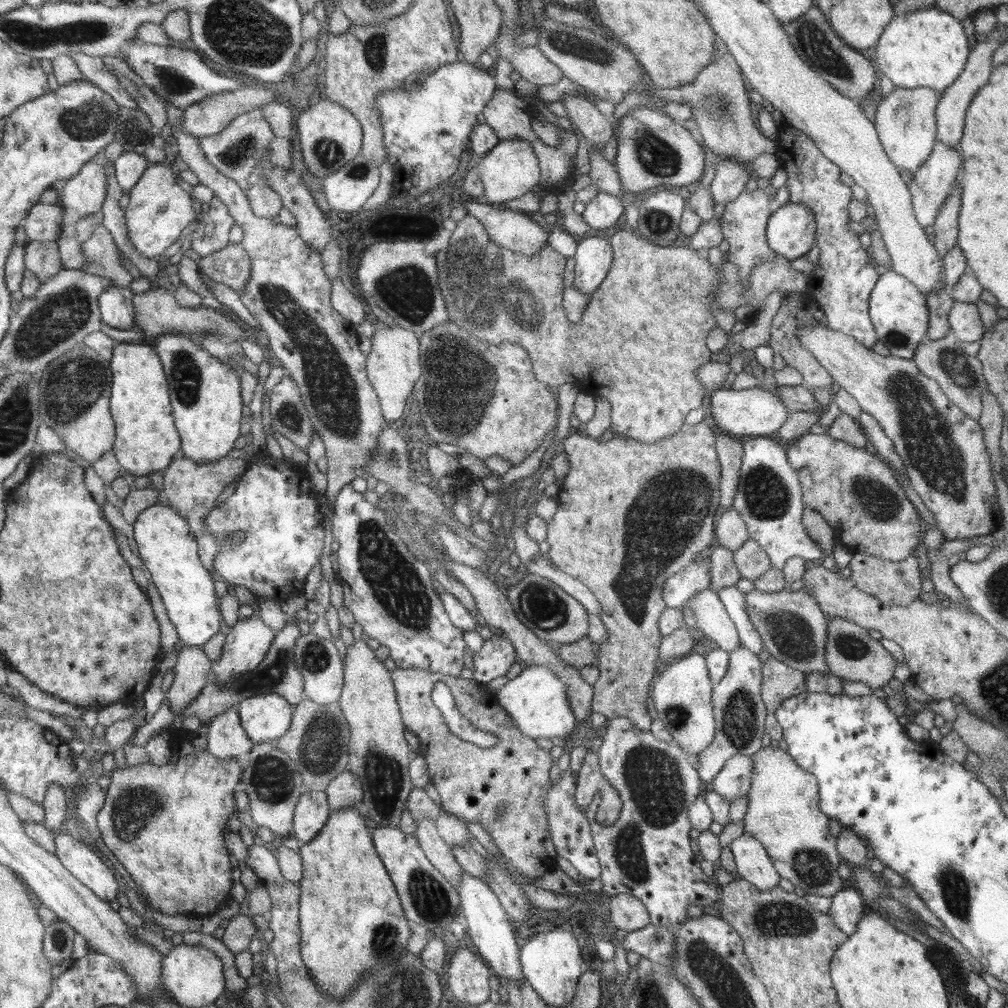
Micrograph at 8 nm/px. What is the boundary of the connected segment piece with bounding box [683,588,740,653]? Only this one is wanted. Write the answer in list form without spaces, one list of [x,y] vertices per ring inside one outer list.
[[[712,588],[701,590],[691,596],[684,607],[688,607],[694,613],[697,628],[704,633],[706,640],[712,639],[727,653],[738,649],[740,640],[734,621],[726,612],[716,591]]]

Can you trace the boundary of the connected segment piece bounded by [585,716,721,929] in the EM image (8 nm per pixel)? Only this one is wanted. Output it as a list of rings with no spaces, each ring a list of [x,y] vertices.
[[[625,716],[609,719],[605,735],[598,749],[598,760],[602,775],[618,791],[623,802],[620,814],[614,824],[600,824],[596,806],[598,798],[586,808],[585,815],[591,826],[593,850],[601,866],[599,879],[603,892],[611,898],[618,894],[630,894],[645,904],[649,912],[650,924],[677,929],[690,918],[686,909],[690,904],[713,911],[715,902],[721,898],[720,888],[714,878],[708,877],[700,868],[700,860],[690,848],[689,832],[693,826],[688,818],[689,806],[703,794],[704,783],[698,771],[678,747],[676,742],[658,740],[651,731],[640,730]]]

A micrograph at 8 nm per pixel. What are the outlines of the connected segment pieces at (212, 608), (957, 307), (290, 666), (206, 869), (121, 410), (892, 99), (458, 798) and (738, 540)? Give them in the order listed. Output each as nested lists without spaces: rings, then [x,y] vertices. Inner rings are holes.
[[[154,504],[140,512],[134,527],[140,558],[152,575],[165,609],[186,646],[202,646],[219,633],[222,615],[214,580],[200,562],[198,548],[190,526],[172,508]]]
[[[955,302],[950,309],[950,332],[960,342],[977,342],[986,331],[985,324],[980,318],[974,303]]]
[[[305,607],[300,609],[289,621],[284,628],[276,632],[274,642],[266,653],[264,660],[250,672],[242,673],[236,680],[227,682],[226,684],[216,684],[210,680],[206,686],[200,691],[200,694],[192,700],[189,705],[182,710],[183,716],[196,716],[201,721],[208,724],[214,717],[218,717],[229,708],[237,706],[245,698],[252,698],[260,694],[279,694],[285,698],[291,705],[298,704],[304,697],[304,679],[301,677],[297,664],[293,660],[293,649],[296,647],[296,640],[301,636],[297,626],[297,621],[306,621],[309,610]]]
[[[193,748],[180,751],[176,764],[172,764],[172,762],[174,762],[174,756],[171,756],[168,763],[162,766],[147,762],[146,764],[129,765],[126,769],[115,770],[114,774],[110,776],[111,784],[105,794],[105,803],[97,816],[100,840],[104,846],[104,851],[111,855],[111,858],[129,879],[135,904],[138,905],[138,908],[142,908],[141,901],[146,899],[152,908],[162,912],[162,914],[176,916],[185,913],[191,916],[208,916],[216,913],[220,904],[230,898],[230,888],[232,888],[233,883],[231,877],[232,866],[228,857],[230,852],[226,848],[223,832],[229,829],[226,825],[228,817],[232,814],[238,814],[234,800],[234,786],[241,782],[243,769],[238,765],[236,757],[220,760],[207,750],[198,752],[194,751]]]
[[[117,342],[110,361],[112,376],[114,376],[110,412],[115,422],[115,441],[111,451],[115,454],[123,472],[142,477],[148,476],[150,472],[164,471],[180,453],[181,438],[174,424],[168,381],[160,357],[153,346],[147,342]]]
[[[896,87],[890,94],[876,100],[875,129],[888,159],[900,170],[916,172],[928,159],[937,141],[936,107],[942,93],[932,88]]]
[[[396,667],[393,671],[391,671],[391,677],[395,686],[395,691],[397,694],[397,703],[398,703],[398,710],[400,711],[403,725],[407,730],[410,730],[410,732],[414,732],[416,736],[420,740],[420,753],[425,758],[426,764],[428,765],[428,774],[430,775],[430,782],[436,787],[436,790],[438,790],[440,796],[441,796],[441,803],[443,810],[446,810],[454,815],[456,815],[460,819],[464,819],[467,822],[474,822],[476,824],[480,824],[484,830],[487,831],[487,833],[492,837],[492,840],[494,840],[494,844],[498,847],[498,850],[501,852],[501,856],[495,856],[492,853],[489,853],[490,856],[495,857],[495,860],[486,860],[487,865],[487,871],[485,872],[485,880],[484,877],[480,878],[482,881],[486,881],[489,884],[489,887],[492,889],[496,897],[498,897],[498,901],[500,902],[500,905],[502,905],[502,908],[506,911],[506,914],[508,915],[509,920],[512,922],[526,922],[531,916],[532,907],[534,906],[527,898],[527,896],[524,894],[524,891],[520,887],[520,883],[526,883],[531,884],[536,881],[536,879],[540,878],[541,876],[544,876],[546,872],[553,870],[557,867],[556,865],[556,857],[557,852],[555,851],[554,843],[551,839],[551,832],[549,829],[549,824],[547,821],[546,811],[544,808],[544,800],[546,800],[546,795],[548,792],[548,789],[551,787],[550,782],[550,768],[552,768],[552,757],[549,754],[549,751],[546,749],[542,749],[536,745],[536,741],[534,739],[529,739],[528,737],[525,737],[522,732],[519,731],[519,728],[516,726],[516,723],[514,722],[514,719],[500,706],[500,703],[498,702],[498,699],[496,699],[496,694],[493,694],[488,688],[486,688],[486,685],[484,683],[480,683],[477,680],[474,679],[464,679],[460,676],[450,676],[447,674],[440,674],[439,672],[430,672],[427,670],[424,670],[423,668],[398,668]],[[438,682],[446,683],[449,686],[449,689],[451,690],[452,696],[454,697],[457,709],[460,711],[460,714],[465,718],[468,719],[470,723],[472,723],[476,728],[479,728],[480,730],[483,730],[484,732],[489,732],[492,734],[495,734],[500,742],[498,742],[496,745],[494,745],[491,748],[482,748],[474,743],[464,741],[460,739],[460,737],[456,736],[446,724],[445,718],[442,716],[442,713],[438,708],[436,708],[436,705],[433,703],[433,700],[431,698],[431,693],[433,686]],[[500,803],[504,803],[505,807],[507,808],[505,812],[498,812],[497,808],[499,807]]]
[[[733,509],[725,510],[718,520],[716,526],[715,539],[720,547],[724,547],[734,552],[740,549],[746,540],[750,539],[748,528],[740,514]]]

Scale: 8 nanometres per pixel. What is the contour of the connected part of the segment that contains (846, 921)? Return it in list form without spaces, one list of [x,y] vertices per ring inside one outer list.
[[[856,888],[840,889],[831,897],[829,915],[837,927],[850,936],[854,934],[858,921],[865,915],[865,904],[866,900]]]

